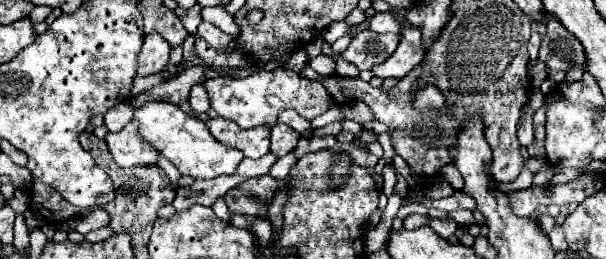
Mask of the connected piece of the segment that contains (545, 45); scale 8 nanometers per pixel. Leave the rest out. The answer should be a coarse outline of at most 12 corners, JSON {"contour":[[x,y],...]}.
{"contour":[[549,16],[539,60],[551,70],[585,68],[585,50]]}

